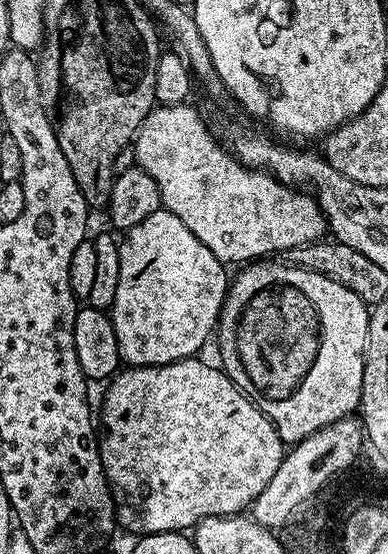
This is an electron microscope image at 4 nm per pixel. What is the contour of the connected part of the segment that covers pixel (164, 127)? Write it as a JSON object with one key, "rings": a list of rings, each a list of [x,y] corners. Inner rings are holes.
{"rings":[[[185,103],[174,107],[157,105],[149,112],[135,136],[136,166],[151,173],[155,185],[159,185],[162,208],[175,213],[175,217],[179,217],[179,221],[183,221],[183,225],[187,225],[187,229],[191,229],[191,233],[195,233],[195,237],[199,237],[199,241],[203,241],[203,245],[215,253],[219,262],[245,265],[250,261],[261,261],[276,256],[273,255],[276,251],[288,253],[292,247],[318,242],[326,234],[326,219],[312,194],[278,183],[267,170],[249,170],[220,142],[211,147],[205,135],[195,137],[183,133],[175,139],[173,125],[177,113],[173,113],[173,108],[184,109],[185,106]]]}

